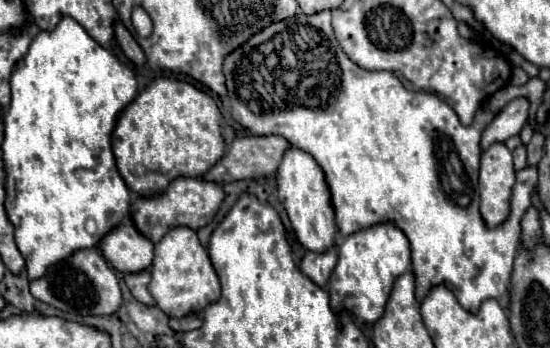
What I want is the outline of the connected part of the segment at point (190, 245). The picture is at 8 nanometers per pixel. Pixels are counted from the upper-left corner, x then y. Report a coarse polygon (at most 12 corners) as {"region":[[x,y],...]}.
{"region":[[193,229],[155,245],[149,293],[169,317],[219,299]]}

